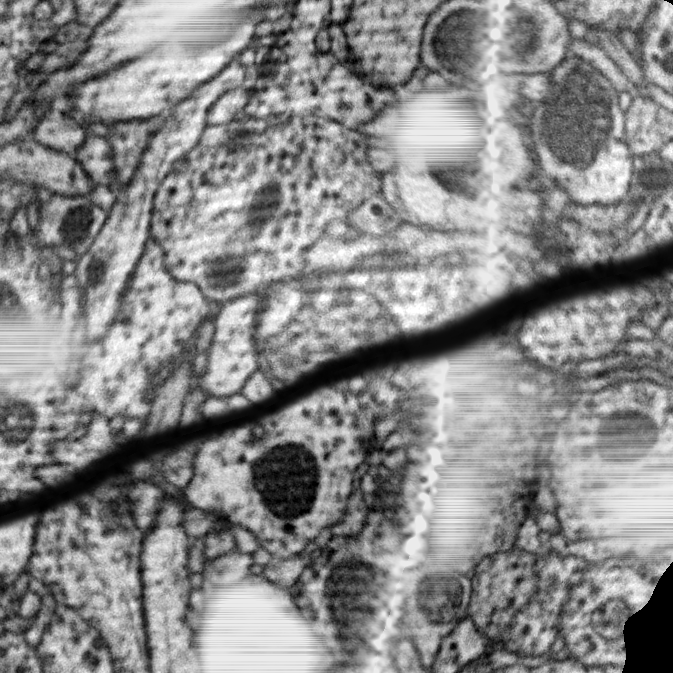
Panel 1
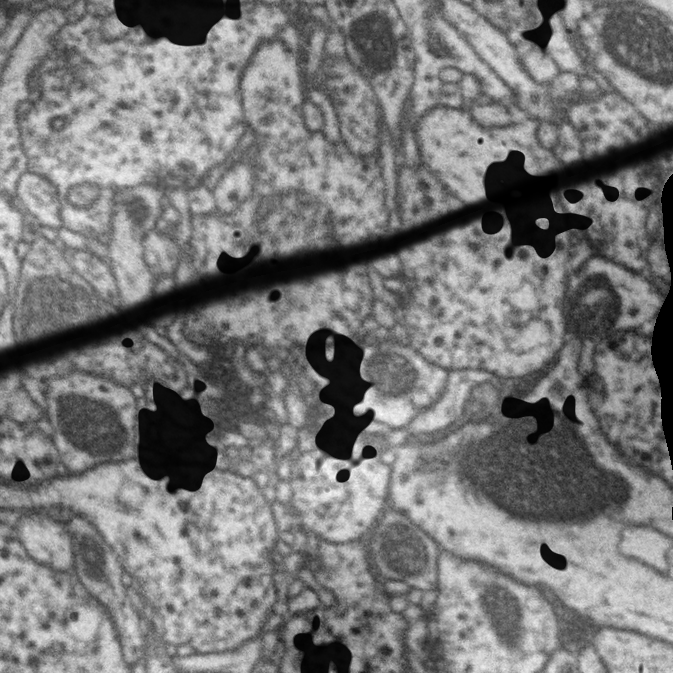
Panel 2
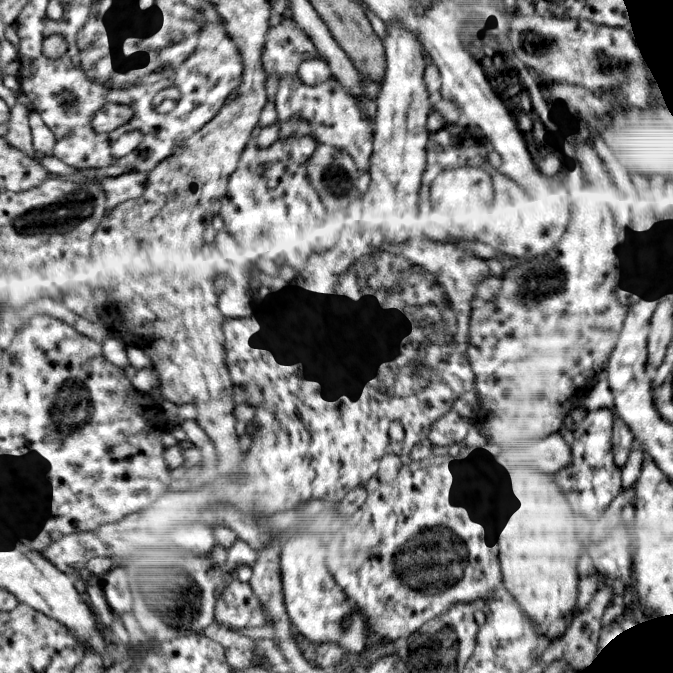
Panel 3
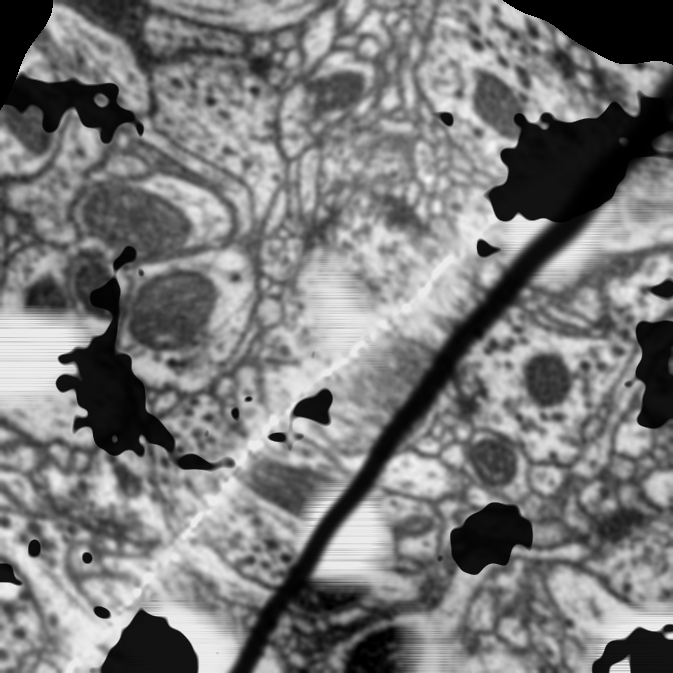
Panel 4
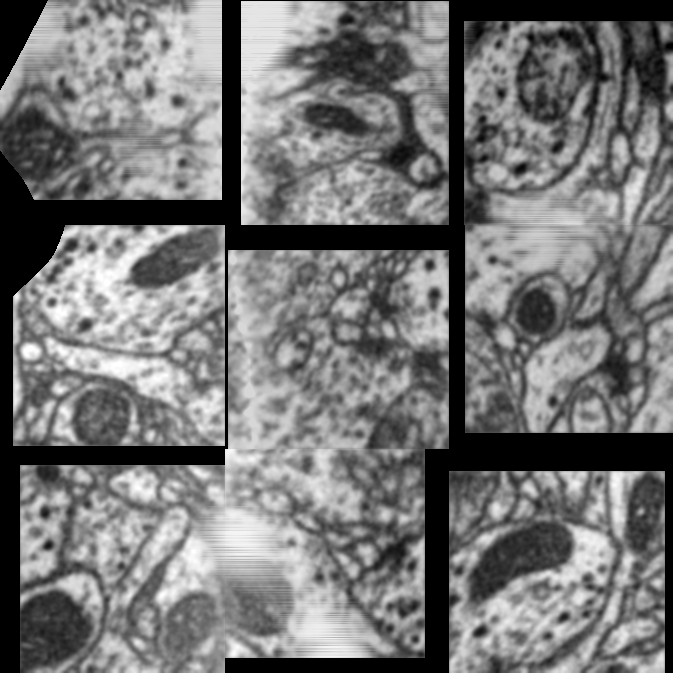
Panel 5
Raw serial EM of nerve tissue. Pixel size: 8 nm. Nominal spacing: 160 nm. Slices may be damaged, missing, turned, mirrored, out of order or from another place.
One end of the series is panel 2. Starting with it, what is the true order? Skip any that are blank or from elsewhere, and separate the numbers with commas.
2, 3, 5, 4, 1

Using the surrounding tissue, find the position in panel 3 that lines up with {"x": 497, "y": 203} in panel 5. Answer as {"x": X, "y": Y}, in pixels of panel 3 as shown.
{"x": 211, "y": 132}

